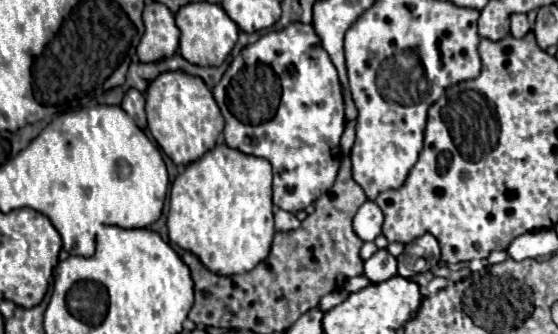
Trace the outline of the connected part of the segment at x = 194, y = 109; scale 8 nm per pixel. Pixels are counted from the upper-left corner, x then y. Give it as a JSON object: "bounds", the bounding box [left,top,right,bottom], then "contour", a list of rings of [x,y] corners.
{"bounds":[146,70,224,164],"contour":[[[182,70],[164,72],[150,82],[146,90],[146,116],[148,130],[154,140],[176,164],[190,164],[198,160],[216,144],[224,126],[220,108],[204,80]]]}

